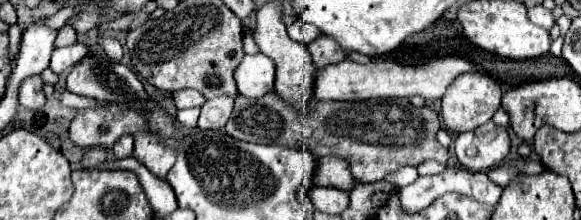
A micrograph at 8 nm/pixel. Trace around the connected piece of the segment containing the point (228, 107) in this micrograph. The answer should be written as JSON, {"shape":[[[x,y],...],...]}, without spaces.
{"shape":[[[212,98],[202,106],[200,118],[198,118],[198,128],[202,130],[220,130],[228,122],[232,114],[234,98]]]}

